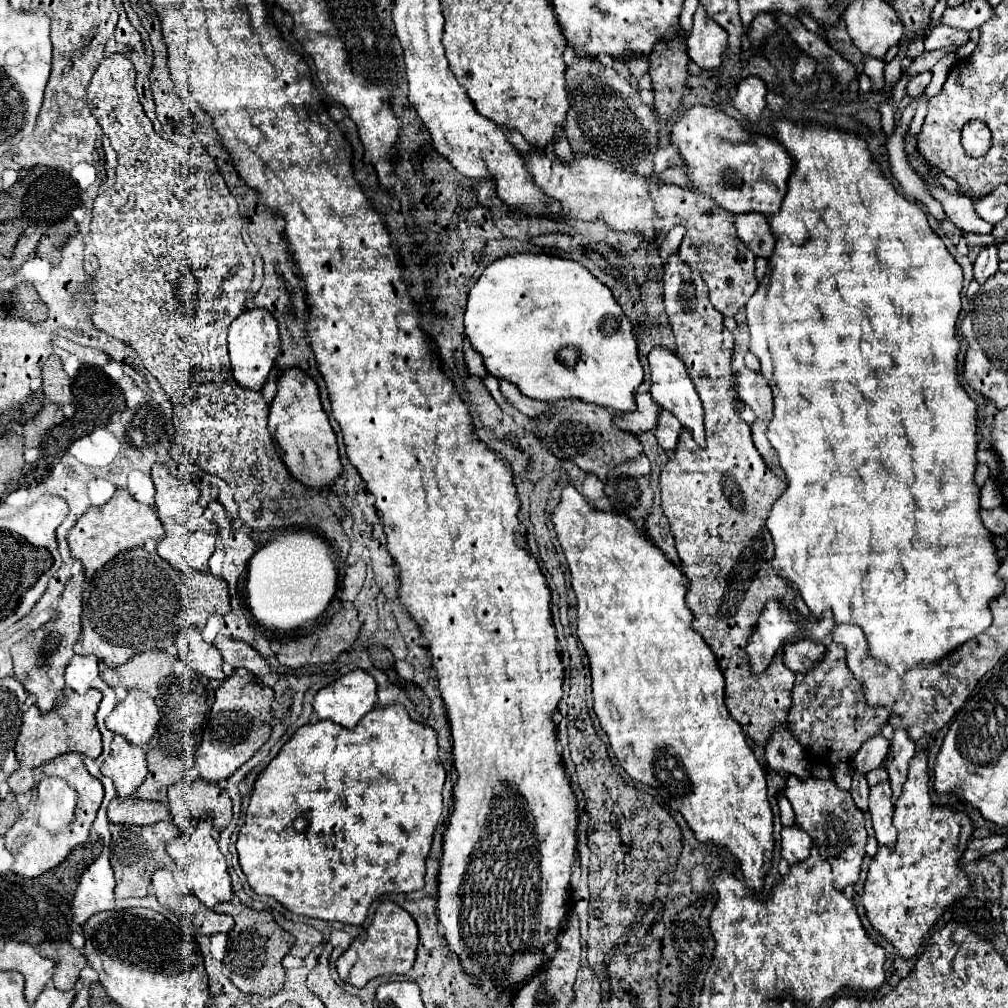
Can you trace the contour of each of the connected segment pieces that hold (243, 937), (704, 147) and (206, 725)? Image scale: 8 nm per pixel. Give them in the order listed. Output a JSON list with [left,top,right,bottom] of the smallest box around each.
[[213,903,293,995],[671,105,793,215],[181,669,273,781]]

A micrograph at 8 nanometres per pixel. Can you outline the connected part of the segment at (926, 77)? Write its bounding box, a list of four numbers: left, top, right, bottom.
[907,71,933,97]

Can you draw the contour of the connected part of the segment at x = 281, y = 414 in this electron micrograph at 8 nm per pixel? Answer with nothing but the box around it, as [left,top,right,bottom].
[269,369,341,489]

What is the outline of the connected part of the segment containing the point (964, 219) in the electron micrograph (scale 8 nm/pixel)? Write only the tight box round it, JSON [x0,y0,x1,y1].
[929,187,993,234]

